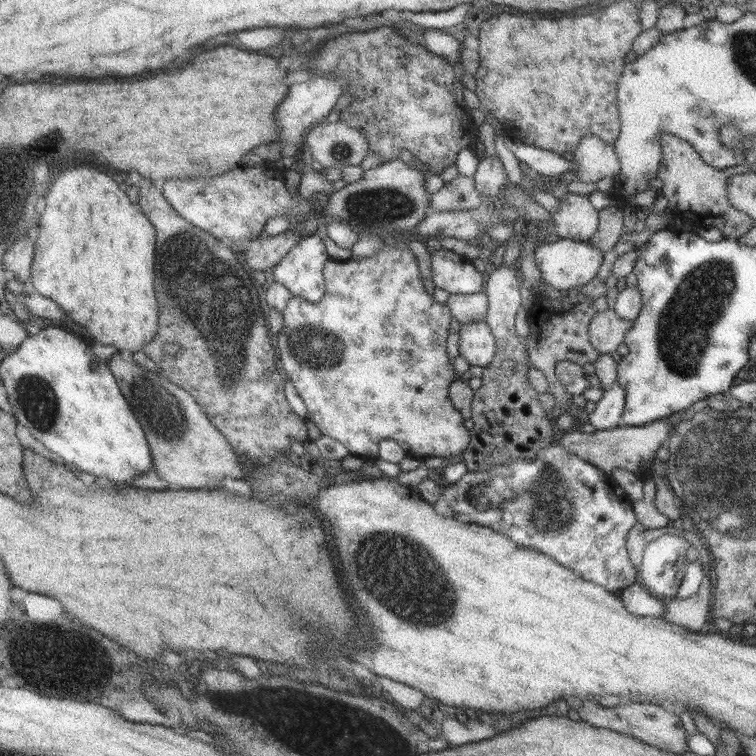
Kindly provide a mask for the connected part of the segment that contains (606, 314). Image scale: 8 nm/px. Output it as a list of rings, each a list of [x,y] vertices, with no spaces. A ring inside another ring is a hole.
[[[614,310],[595,312],[588,327],[588,342],[599,354],[613,352],[624,342],[625,334],[632,326],[631,321],[617,317]]]

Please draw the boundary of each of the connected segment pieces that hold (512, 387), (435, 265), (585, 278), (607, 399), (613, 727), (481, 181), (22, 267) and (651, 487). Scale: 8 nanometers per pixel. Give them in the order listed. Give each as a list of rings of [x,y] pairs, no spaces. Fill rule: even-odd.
[[[504,264],[491,272],[485,284],[488,308],[484,322],[495,338],[495,356],[483,367],[481,385],[474,390],[470,405],[470,419],[474,425],[462,458],[469,472],[486,471],[517,458],[531,458],[537,450],[555,444],[555,413],[544,411],[537,401],[539,394],[530,386],[526,375],[531,364],[514,328],[513,318],[521,306],[520,284],[516,266],[507,267]]]
[[[438,249],[431,254],[429,266],[435,288],[449,294],[473,294],[481,291],[483,276],[472,263],[450,250]]]
[[[562,238],[549,239],[548,242],[537,246],[533,254],[544,283],[559,292],[585,285],[596,276],[598,267],[603,262],[603,253],[593,245]]]
[[[617,382],[607,391],[603,391],[602,398],[596,403],[594,412],[588,414],[589,423],[596,430],[605,430],[621,424],[624,410],[625,389]]]
[[[585,698],[576,711],[581,721],[616,733],[626,734],[639,742],[653,746],[667,753],[684,753],[687,751],[686,736],[681,719],[672,712],[664,710],[660,704],[647,702],[621,702],[613,707],[603,707],[597,704],[597,698]]]
[[[495,155],[481,156],[472,177],[475,181],[475,189],[481,193],[481,197],[485,197],[484,206],[498,204],[499,199],[496,196],[500,196],[500,188],[508,180],[501,161]]]
[[[20,235],[3,254],[4,268],[9,269],[15,279],[25,284],[30,280],[33,251],[35,251],[35,242],[29,240],[27,235]]]
[[[645,478],[642,484],[643,497],[631,503],[636,522],[641,524],[641,526],[645,526],[645,528],[663,528],[663,526],[668,524],[669,520],[654,505],[655,483],[651,478]]]

